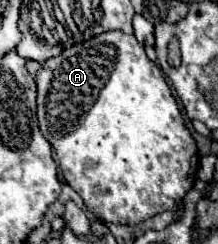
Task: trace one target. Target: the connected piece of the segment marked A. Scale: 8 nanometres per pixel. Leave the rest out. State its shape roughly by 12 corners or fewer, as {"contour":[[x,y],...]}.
{"contour":[[105,31],[37,117],[95,217],[175,209],[199,155],[161,69]]}

